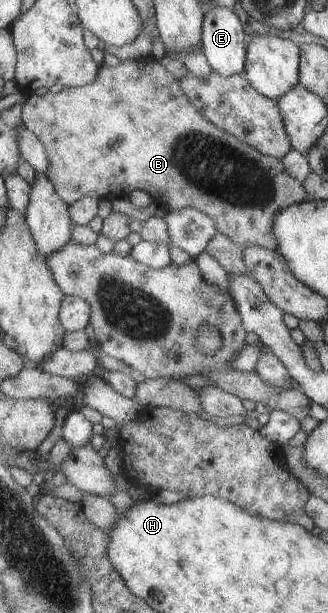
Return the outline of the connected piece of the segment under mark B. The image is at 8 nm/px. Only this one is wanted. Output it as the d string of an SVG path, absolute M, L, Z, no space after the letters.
M149 57L146 59L123 60L120 66L106 66L101 64L98 78L92 84L87 84L83 87L65 87L62 92L48 93L40 96L35 92L27 94L27 100L23 103L23 124L28 127L46 146L48 151L48 166L47 175L55 183L56 190L60 196L69 204L74 204L82 200L84 196L92 196L100 200L112 200L115 198L125 198L135 190L147 192L152 198L153 203L163 208L165 212L180 210L183 208L196 208L208 218L212 218L216 230L227 236L236 246L240 248L248 248L248 246L260 246L264 250L276 249L276 238L272 236L272 216L290 206L290 204L298 204L307 200L306 192L302 188L302 184L292 178L290 174L285 172L284 165L281 159L263 155L255 148L240 142L234 136L226 134L224 130L216 128L210 124L206 118L200 116L200 112L192 106L192 103L184 96L183 89L179 85L179 81L169 72L164 66L160 65L155 58Z

